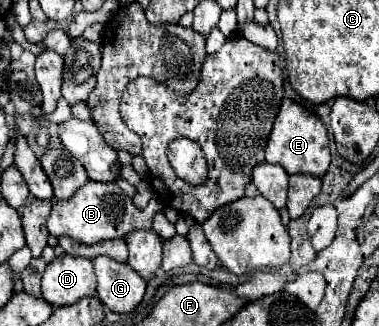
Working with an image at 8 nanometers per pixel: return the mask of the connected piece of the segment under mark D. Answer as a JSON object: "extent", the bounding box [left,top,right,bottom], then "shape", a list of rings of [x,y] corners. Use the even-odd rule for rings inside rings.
{"extent":[41,255,95,307],"shape":[[[61,255],[47,265],[41,295],[55,307],[73,305],[87,295],[95,295],[95,285],[93,263],[89,259]]]}

